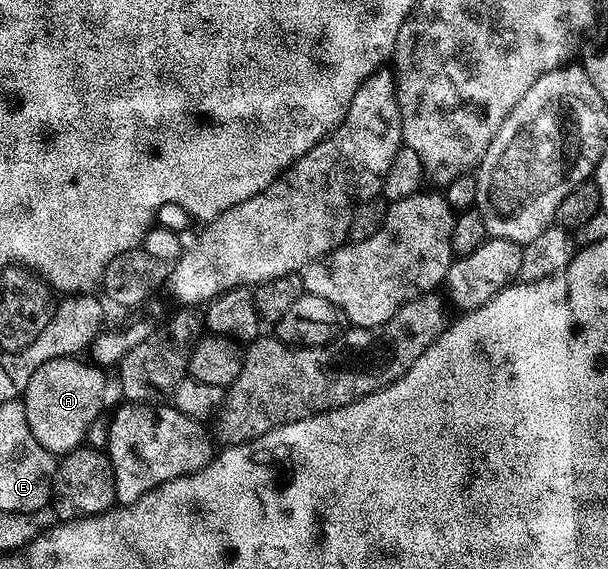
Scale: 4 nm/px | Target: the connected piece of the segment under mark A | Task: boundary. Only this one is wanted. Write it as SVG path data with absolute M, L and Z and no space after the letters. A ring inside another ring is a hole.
M61 356L52 358L52 362L44 362L44 366L28 378L28 386L20 396L24 414L28 414L28 430L32 430L32 438L36 438L44 450L55 454L72 452L79 447L92 422L103 415L107 373L93 362L84 364L80 361L72 356Z

